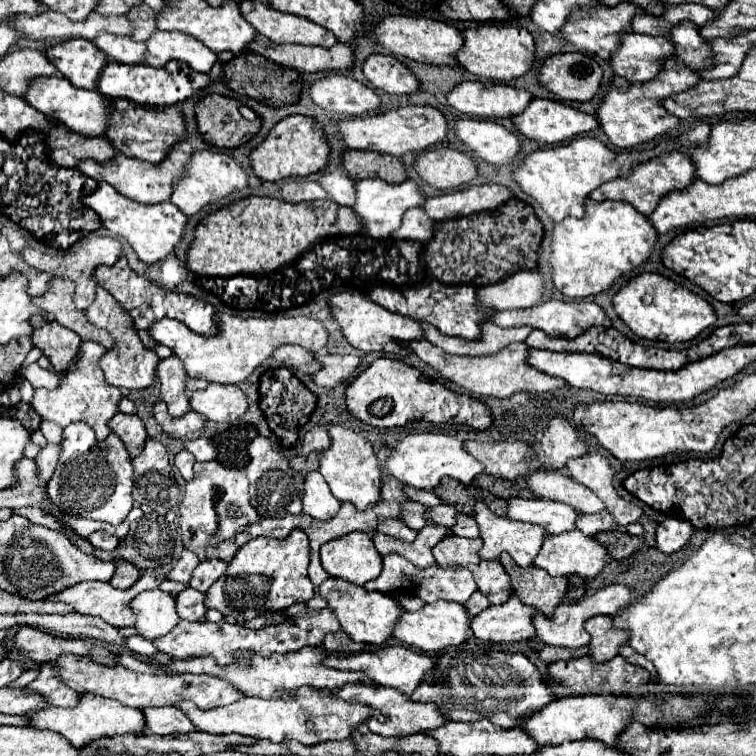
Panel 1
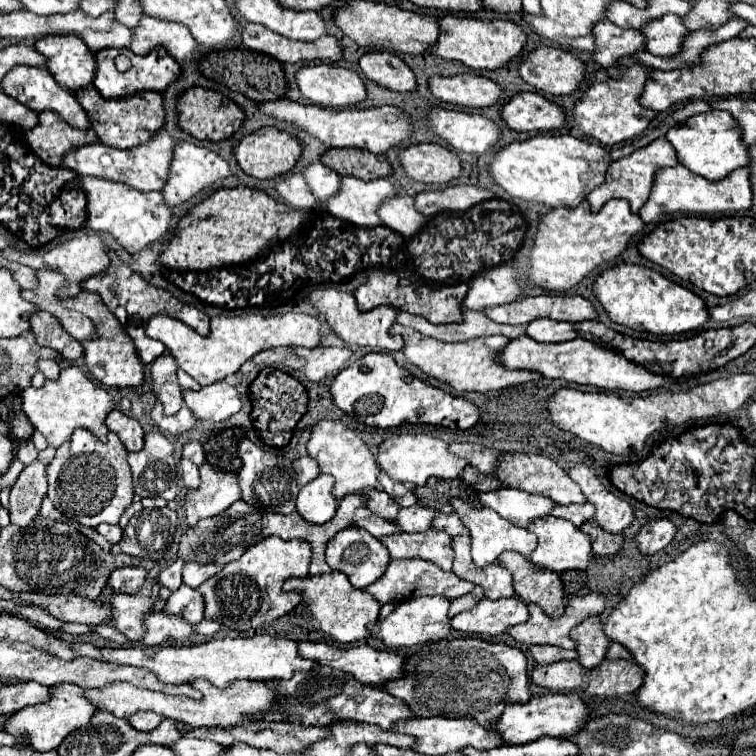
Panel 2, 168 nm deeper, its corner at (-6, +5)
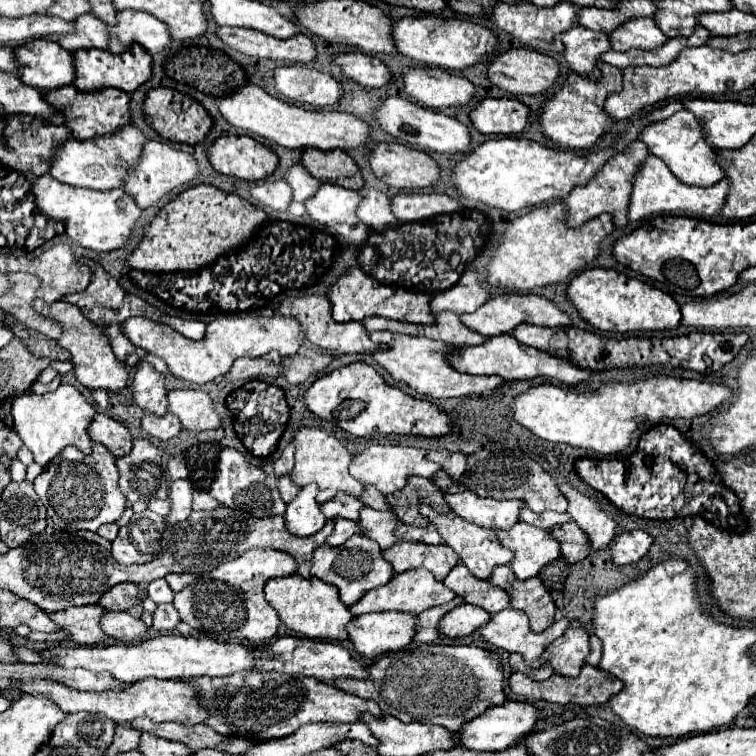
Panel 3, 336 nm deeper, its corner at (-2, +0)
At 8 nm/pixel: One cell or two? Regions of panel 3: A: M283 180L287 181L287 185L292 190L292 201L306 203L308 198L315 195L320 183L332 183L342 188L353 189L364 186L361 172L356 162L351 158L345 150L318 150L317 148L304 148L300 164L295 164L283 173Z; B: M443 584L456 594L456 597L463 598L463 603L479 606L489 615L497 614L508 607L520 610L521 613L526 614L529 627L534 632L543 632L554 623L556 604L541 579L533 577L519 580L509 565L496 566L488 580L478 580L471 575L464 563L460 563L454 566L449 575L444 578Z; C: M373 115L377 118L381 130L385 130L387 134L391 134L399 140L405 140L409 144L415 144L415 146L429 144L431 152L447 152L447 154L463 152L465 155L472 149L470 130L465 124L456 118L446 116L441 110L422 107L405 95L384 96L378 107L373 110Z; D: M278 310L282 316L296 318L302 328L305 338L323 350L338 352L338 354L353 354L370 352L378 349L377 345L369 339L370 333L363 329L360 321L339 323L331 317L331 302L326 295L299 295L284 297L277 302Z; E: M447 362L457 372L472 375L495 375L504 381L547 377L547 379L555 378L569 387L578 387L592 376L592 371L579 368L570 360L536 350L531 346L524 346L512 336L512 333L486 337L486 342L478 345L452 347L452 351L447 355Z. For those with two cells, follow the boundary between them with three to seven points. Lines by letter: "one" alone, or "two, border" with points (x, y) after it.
A: two, border (300, 162), (310, 173), (320, 182)
B: two, border (488, 579), (493, 585), (501, 587), (507, 593), (510, 606)
C: one
D: one
E: one

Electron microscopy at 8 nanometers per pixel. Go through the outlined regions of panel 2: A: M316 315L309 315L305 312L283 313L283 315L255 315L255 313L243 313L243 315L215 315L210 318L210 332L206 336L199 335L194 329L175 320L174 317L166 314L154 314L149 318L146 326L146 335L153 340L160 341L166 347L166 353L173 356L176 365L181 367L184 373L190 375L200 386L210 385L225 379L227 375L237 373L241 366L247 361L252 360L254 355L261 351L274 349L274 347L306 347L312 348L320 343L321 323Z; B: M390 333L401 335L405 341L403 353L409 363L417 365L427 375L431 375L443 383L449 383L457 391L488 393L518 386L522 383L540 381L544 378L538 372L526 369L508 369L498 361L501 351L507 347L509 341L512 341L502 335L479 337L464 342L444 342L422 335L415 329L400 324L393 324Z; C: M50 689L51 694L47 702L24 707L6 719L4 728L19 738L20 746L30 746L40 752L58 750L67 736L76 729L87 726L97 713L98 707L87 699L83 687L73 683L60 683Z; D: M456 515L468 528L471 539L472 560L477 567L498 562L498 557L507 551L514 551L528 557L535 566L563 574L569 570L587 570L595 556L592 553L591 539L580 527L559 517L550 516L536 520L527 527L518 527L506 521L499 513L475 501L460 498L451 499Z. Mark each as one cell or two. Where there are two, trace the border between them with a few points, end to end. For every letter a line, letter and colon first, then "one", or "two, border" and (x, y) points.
A: one
B: one
C: one
D: two, border (525, 528), (528, 528), (536, 538), (534, 549), (527, 556)

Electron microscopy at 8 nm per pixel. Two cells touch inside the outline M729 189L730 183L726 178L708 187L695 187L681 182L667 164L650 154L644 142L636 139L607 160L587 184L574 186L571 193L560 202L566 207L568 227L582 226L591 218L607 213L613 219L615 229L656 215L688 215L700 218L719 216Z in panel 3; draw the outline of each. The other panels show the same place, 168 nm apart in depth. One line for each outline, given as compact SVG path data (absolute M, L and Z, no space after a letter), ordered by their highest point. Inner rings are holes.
M636 139L634 142L628 143L623 151L607 160L587 184L574 186L571 193L560 200L566 207L566 226L582 226L591 218L607 213L614 221L614 229L626 227L628 225L627 212L633 189L633 178L635 173L639 171L639 166L649 154L649 149L647 149L645 143Z
M649 154L633 178L627 212L628 223L644 221L656 215L688 215L688 217L700 218L719 216L729 189L730 183L726 178L708 187L685 184L677 179L667 164L654 154Z

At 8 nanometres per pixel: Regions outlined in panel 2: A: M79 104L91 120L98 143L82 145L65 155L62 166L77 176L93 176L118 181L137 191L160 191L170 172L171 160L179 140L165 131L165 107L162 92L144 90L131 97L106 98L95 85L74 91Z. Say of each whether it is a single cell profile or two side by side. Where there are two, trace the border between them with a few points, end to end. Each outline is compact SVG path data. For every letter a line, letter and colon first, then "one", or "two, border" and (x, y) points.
A: two, border (163, 129), (156, 132), (144, 144), (133, 148), (116, 148), (99, 142)

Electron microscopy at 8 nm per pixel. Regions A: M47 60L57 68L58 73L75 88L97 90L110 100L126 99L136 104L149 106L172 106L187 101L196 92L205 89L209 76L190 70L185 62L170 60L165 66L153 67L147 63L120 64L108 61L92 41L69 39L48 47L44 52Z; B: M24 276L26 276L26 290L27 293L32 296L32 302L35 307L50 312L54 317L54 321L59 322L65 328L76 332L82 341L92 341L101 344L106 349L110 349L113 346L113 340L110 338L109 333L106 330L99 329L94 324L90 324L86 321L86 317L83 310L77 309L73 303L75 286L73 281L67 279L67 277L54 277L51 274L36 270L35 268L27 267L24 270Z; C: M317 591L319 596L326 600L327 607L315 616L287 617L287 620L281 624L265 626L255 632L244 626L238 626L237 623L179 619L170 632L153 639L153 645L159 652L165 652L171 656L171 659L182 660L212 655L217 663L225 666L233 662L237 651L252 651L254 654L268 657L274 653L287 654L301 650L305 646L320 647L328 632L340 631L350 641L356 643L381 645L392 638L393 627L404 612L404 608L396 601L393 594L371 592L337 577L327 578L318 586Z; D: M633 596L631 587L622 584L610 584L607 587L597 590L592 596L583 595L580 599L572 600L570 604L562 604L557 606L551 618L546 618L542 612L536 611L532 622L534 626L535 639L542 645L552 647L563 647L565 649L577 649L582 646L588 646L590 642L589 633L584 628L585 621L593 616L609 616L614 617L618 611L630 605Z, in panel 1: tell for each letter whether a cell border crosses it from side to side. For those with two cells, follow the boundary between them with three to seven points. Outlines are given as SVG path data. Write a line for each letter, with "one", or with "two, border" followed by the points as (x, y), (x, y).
A: two, border (108, 61), (98, 75), (96, 89)
B: two, border (54, 277), (48, 282), (42, 293), (32, 297)
C: two, border (325, 608), (336, 618), (340, 630)
D: one

